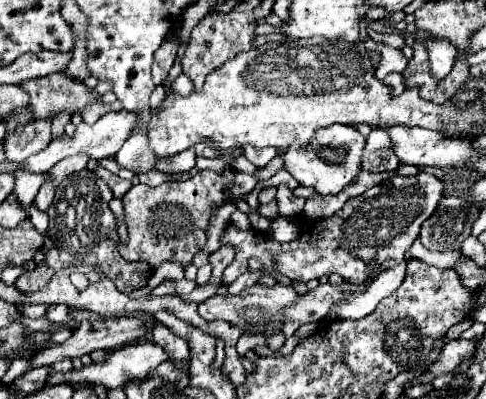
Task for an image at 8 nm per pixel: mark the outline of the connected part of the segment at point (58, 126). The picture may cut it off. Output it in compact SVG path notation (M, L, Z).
M61 111L61 113L53 119L53 137L57 137L59 133L63 133L67 123L71 123L71 115L69 115L67 111Z

